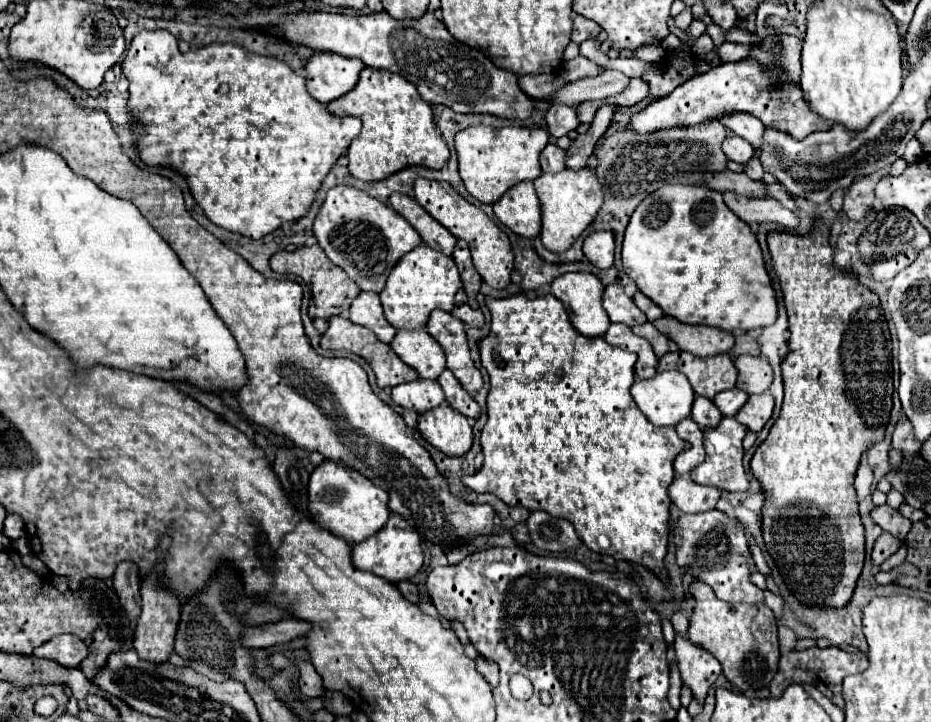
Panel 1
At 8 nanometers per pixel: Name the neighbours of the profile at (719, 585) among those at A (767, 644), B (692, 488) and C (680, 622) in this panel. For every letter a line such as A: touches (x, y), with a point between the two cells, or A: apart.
A: touches (725, 600)
B: touches (699, 512)
C: apart

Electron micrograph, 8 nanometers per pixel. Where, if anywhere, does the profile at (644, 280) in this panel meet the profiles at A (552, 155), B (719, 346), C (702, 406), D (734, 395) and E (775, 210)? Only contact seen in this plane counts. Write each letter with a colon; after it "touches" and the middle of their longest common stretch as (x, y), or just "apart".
A: apart
B: touches (697, 324)
C: apart
D: apart
E: touches (732, 210)

